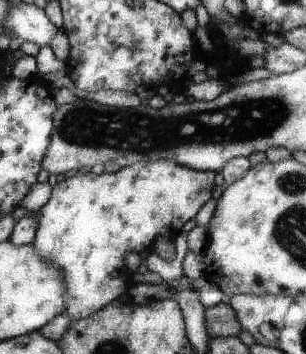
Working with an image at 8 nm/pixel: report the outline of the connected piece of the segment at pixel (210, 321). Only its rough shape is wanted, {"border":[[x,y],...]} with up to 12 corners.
{"border":[[228,303],[206,307],[211,338],[237,337],[243,330]]}

